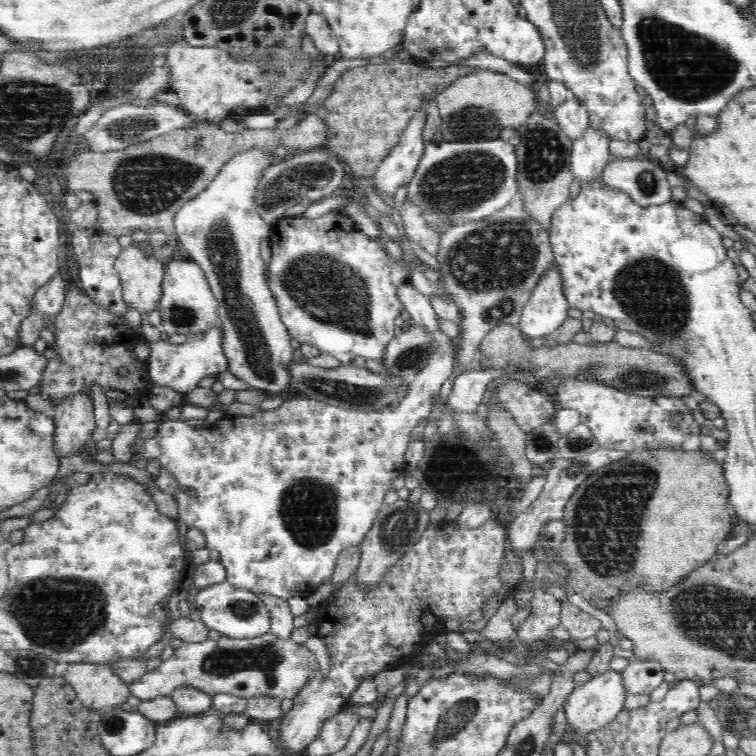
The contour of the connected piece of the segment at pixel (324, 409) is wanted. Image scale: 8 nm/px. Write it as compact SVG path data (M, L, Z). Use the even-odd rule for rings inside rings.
M412 283L400 285L398 290L399 301L403 303L405 310L411 317L409 324L420 326L421 329L428 330L428 336L432 337L433 350L429 354L428 364L413 377L409 384L406 396L399 401L396 408L386 407L380 410L360 410L360 409L342 409L332 406L328 403L318 402L314 398L292 398L284 401L278 408L264 411L259 410L252 416L234 416L228 415L214 423L210 427L186 425L183 419L170 420L166 419L166 424L160 421L158 431L155 436L146 440L136 440L133 442L133 454L144 458L144 460L158 460L160 467L166 469L175 478L179 484L179 489L175 492L174 497L178 505L179 520L188 527L198 528L205 536L205 547L209 550L218 550L220 552L219 560L227 570L227 581L244 590L252 591L254 594L264 593L272 594L274 597L282 598L285 601L294 596L308 598L318 586L331 580L332 574L337 563L338 556L344 548L350 546L360 546L366 533L372 528L378 510L384 504L386 492L392 489L392 480L402 476L407 471L407 465L404 460L408 442L411 440L410 432L412 428L420 424L422 418L427 417L432 412L432 405L440 392L440 387L450 376L454 368L455 352L457 347L455 340L445 335L439 328L440 318L432 308L430 297L422 294L414 288ZM187 490L194 490L192 496L186 493Z

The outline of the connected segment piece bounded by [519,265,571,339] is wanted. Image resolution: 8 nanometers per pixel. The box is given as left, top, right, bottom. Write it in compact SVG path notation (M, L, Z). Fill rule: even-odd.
M554 265L550 272L543 274L542 280L532 290L530 300L523 307L519 329L528 339L546 337L560 328L567 320L570 307L568 299L564 297L564 289L561 288L560 269Z

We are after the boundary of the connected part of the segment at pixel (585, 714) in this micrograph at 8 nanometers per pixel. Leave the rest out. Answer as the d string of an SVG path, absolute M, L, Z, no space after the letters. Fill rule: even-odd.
M608 669L606 673L594 674L591 680L575 688L568 696L564 705L567 728L576 731L578 740L580 737L590 735L593 731L601 730L602 727L613 722L612 720L616 718L616 715L623 710L626 697L624 681L622 681L620 673Z

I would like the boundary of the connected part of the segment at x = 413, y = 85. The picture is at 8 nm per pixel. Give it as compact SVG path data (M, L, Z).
M398 58L343 71L333 84L330 96L320 103L315 113L332 132L324 149L338 156L354 177L374 179L378 165L400 140L408 122L416 116L426 96L437 96L452 82L474 71L479 71L479 68L455 64L413 64Z

